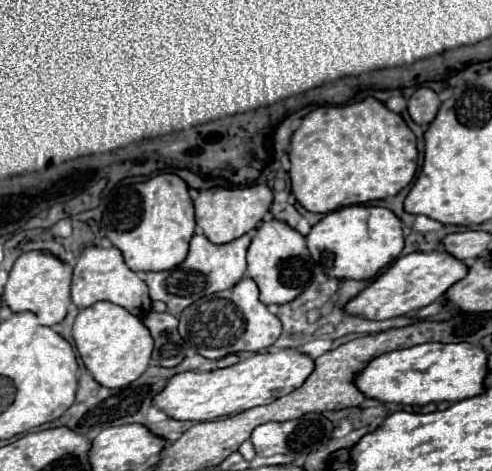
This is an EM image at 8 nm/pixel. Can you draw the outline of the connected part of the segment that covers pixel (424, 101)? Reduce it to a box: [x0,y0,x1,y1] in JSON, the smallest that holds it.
[407,87,441,125]

